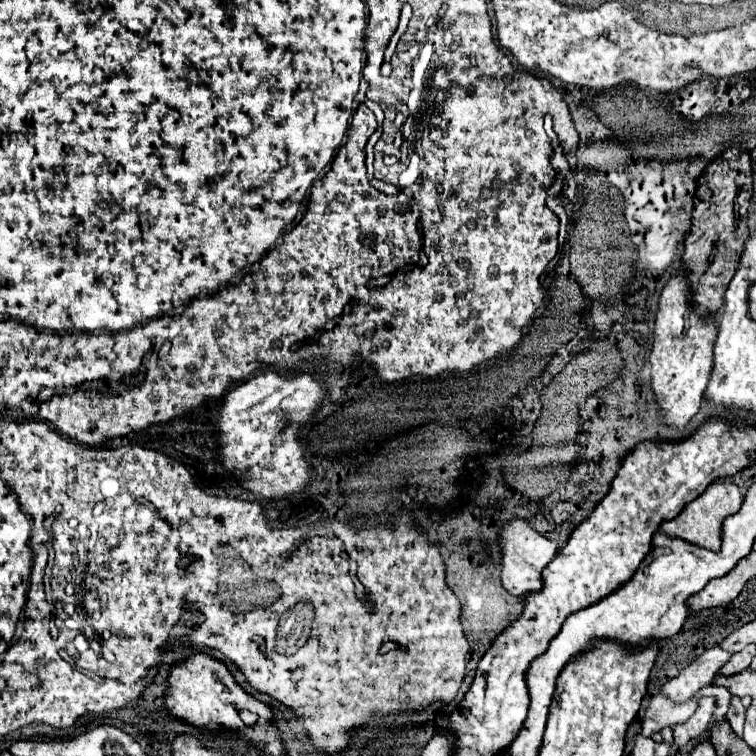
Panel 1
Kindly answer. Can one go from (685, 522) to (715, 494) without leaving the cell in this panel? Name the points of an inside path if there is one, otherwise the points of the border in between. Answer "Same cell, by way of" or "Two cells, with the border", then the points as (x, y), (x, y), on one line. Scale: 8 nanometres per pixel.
Same cell, by way of (695, 506)

